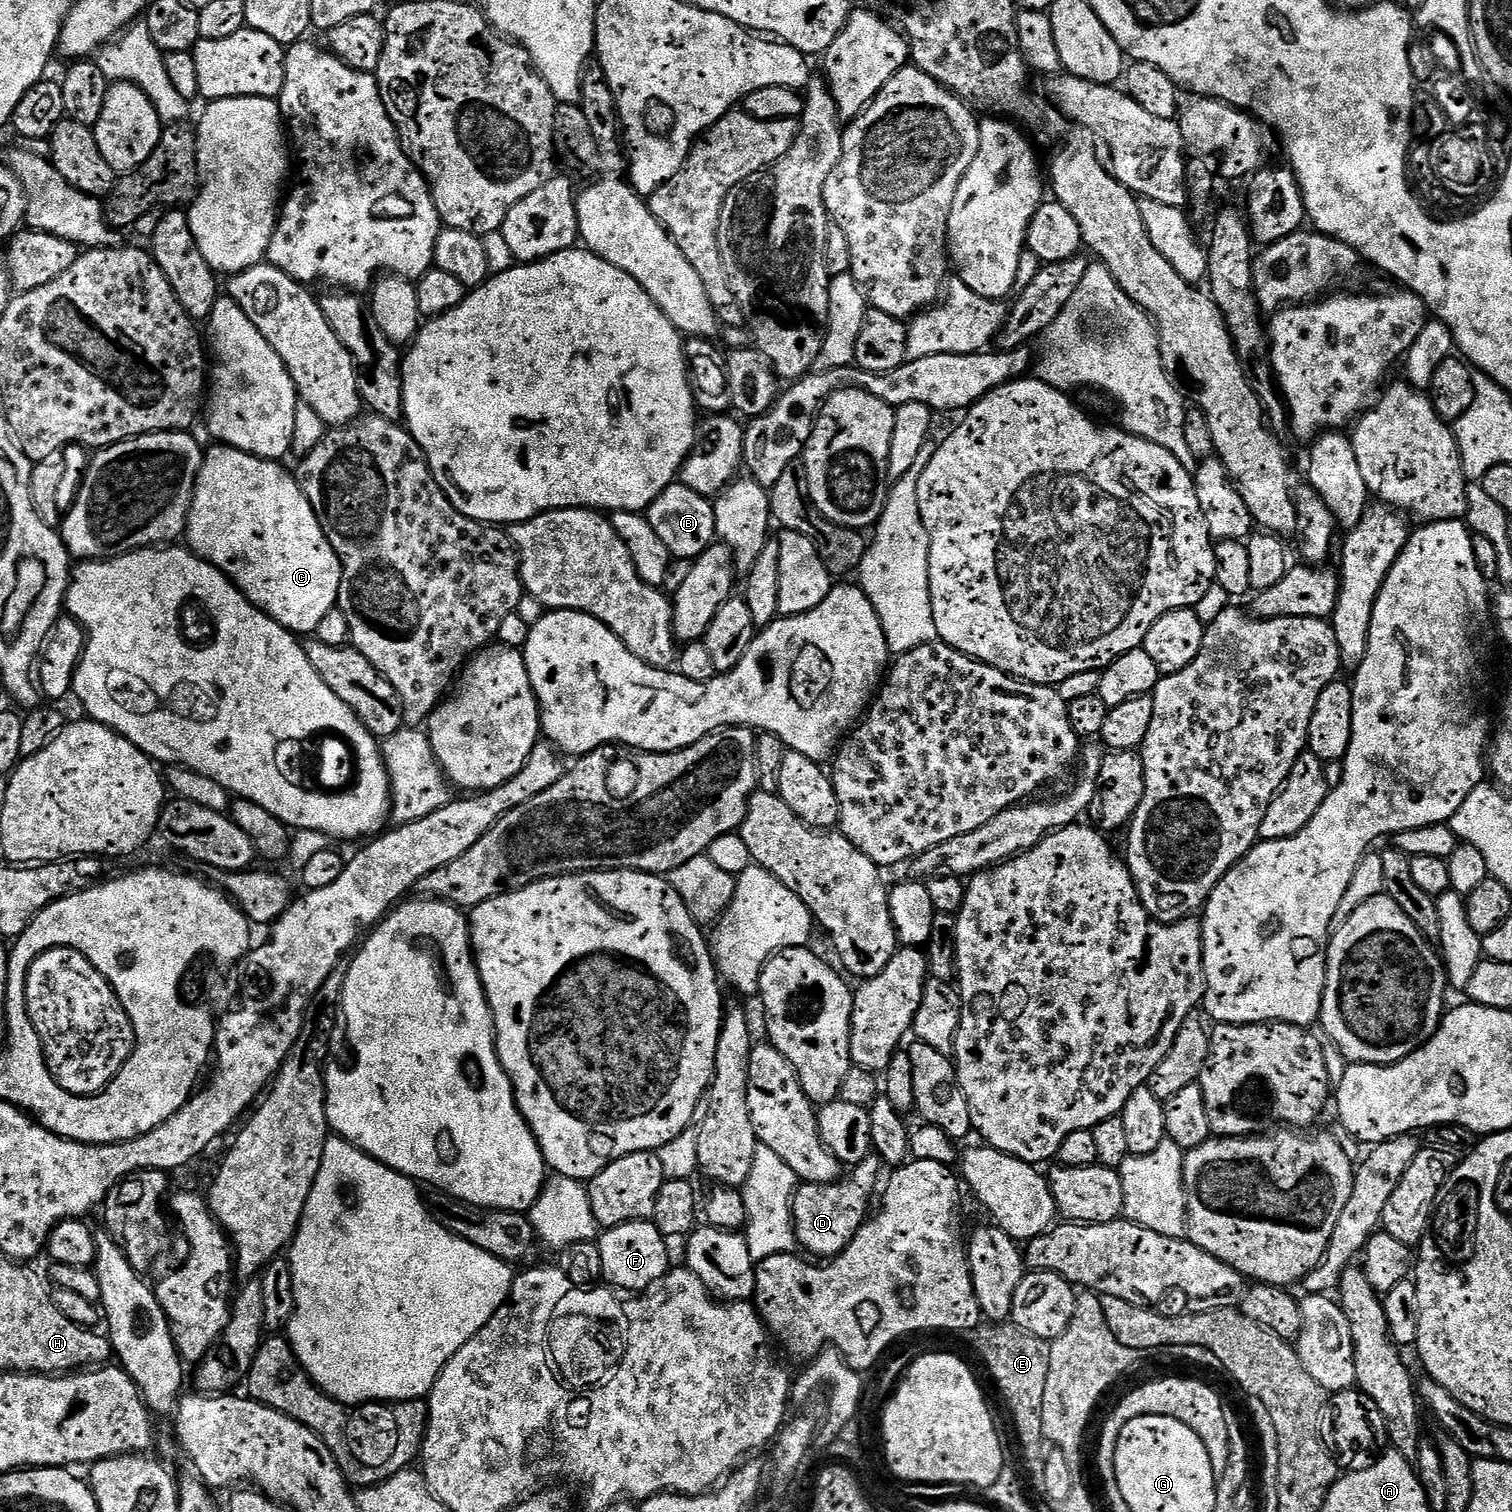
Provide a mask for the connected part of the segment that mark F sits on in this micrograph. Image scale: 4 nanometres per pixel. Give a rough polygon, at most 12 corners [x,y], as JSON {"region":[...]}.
{"region":[[651,1220],[598,1236],[604,1280],[643,1294],[670,1270]]}

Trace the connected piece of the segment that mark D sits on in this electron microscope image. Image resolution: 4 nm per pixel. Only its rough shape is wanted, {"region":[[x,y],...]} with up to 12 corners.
{"region":[[873,1154],[835,1184],[801,1183],[797,1245],[835,1258],[881,1183]]}

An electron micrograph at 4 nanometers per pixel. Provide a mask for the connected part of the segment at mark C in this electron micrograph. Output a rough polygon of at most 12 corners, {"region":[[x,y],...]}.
{"region":[[204,452],[186,540],[293,634],[338,554],[279,460]]}

